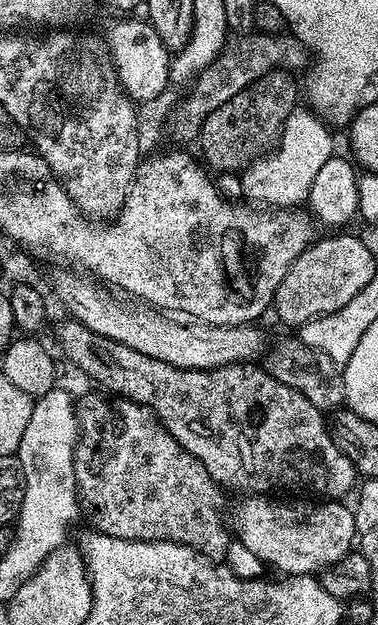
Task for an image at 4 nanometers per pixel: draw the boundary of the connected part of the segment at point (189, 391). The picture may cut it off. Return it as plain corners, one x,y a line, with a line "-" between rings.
73,318
67,319
68,322
63,326
62,329
58,332
58,344
62,347
62,352
67,356
68,359
71,360
72,363
75,364
76,367
79,368
80,371
83,372
84,375
87,376
90,380
95,380
97,387
99,389
105,390
110,394
117,394
121,399
131,400
132,402
136,402
137,404
143,404
144,406
148,406
152,411
158,415
158,421
168,430
168,434
172,434
172,438
176,438
176,442
180,442
180,446
184,446
184,450
188,450
188,454
192,454
192,458
196,458
200,463
204,466
204,470
208,470
208,474
212,474
212,478
214,481
220,485
223,489
229,490
231,488
234,492
250,492
246,494
274,494
270,492
303,492
306,496
318,496
314,498
321,498
326,502
338,502
343,498
342,496
346,496
355,491
356,488
356,480
354,484
354,479
356,479
356,473
354,471
354,464
351,462
349,458
345,456
343,452
336,446
336,442
334,441
334,434
331,428
331,425
328,423
327,417
318,409
316,406
312,406
312,402
308,402
308,398
304,398
304,394
300,394
296,390
292,390
292,386
284,386
284,382
280,382
276,378
272,378
272,374
267,372
265,367
259,366
257,363
251,362
249,364
229,364
228,366
224,366
223,368
181,368
180,366
168,366
168,362
160,362
156,358
148,358
148,354
140,354
136,350
132,350
128,346
124,346
120,342
112,342
108,338
104,338
103,336
97,336
95,332
92,330
88,330
88,326
84,326
78,320

